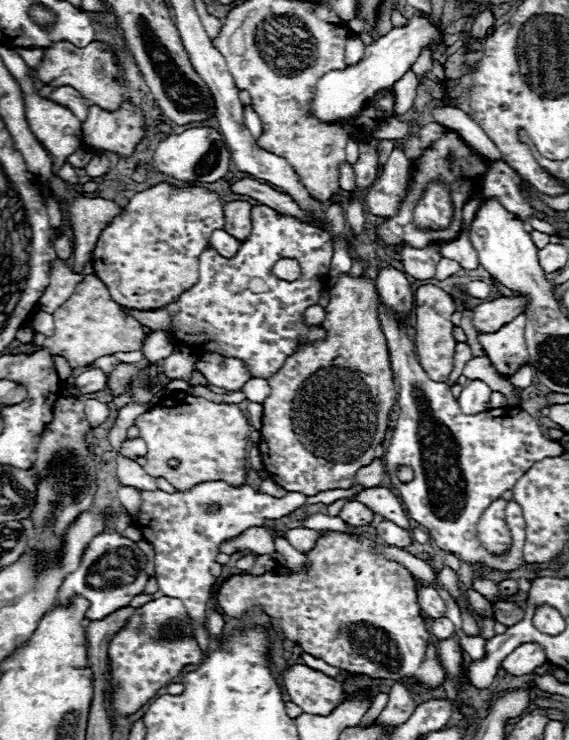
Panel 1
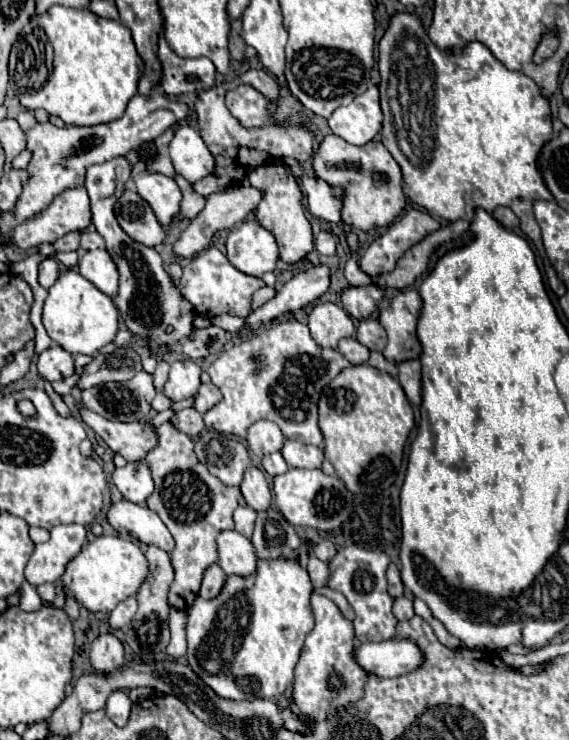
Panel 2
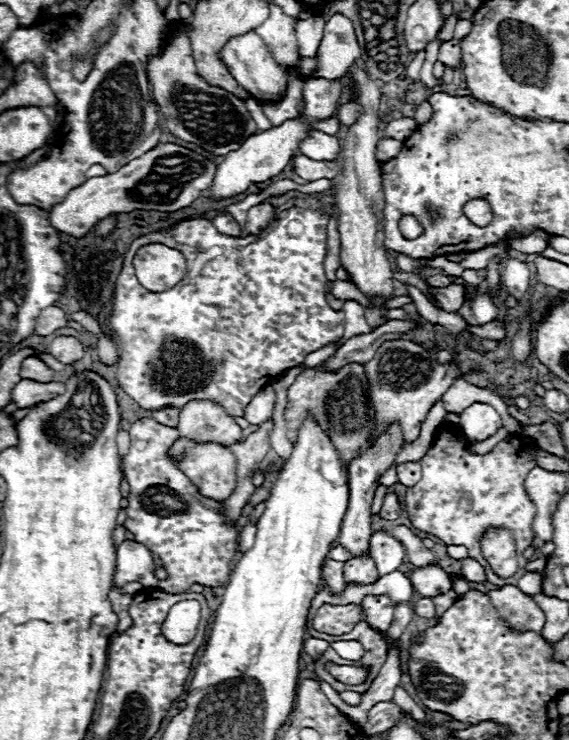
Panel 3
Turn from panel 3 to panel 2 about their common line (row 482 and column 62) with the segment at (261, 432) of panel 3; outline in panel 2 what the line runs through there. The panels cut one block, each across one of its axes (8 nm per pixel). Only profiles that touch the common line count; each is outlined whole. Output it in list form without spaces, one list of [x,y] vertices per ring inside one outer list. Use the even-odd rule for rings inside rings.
[[[68,232],[66,236],[54,242],[54,248],[58,252],[72,252],[72,250],[78,250],[78,244],[80,244],[80,232]]]

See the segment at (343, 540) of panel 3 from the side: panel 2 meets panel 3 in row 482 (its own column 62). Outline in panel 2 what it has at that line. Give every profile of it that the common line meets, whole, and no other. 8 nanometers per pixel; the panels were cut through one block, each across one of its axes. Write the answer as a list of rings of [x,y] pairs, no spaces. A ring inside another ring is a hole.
[[[50,346],[38,358],[38,372],[42,378],[56,382],[74,374],[74,358],[60,346]]]

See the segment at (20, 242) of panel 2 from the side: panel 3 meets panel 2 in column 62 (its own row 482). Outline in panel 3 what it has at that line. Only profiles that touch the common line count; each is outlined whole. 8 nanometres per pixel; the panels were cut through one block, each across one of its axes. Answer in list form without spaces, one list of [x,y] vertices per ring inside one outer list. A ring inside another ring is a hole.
[[[180,438],[180,440],[174,442],[170,454],[172,456],[184,454],[184,460],[180,462],[180,468],[192,480],[192,484],[200,490],[200,494],[204,494],[204,498],[212,498],[216,502],[222,502],[234,492],[234,486],[236,486],[236,458],[234,458],[230,448],[224,448],[224,446],[214,444],[214,442],[208,442],[208,444],[200,446],[200,444],[194,444],[194,442],[186,440],[186,438]]]

